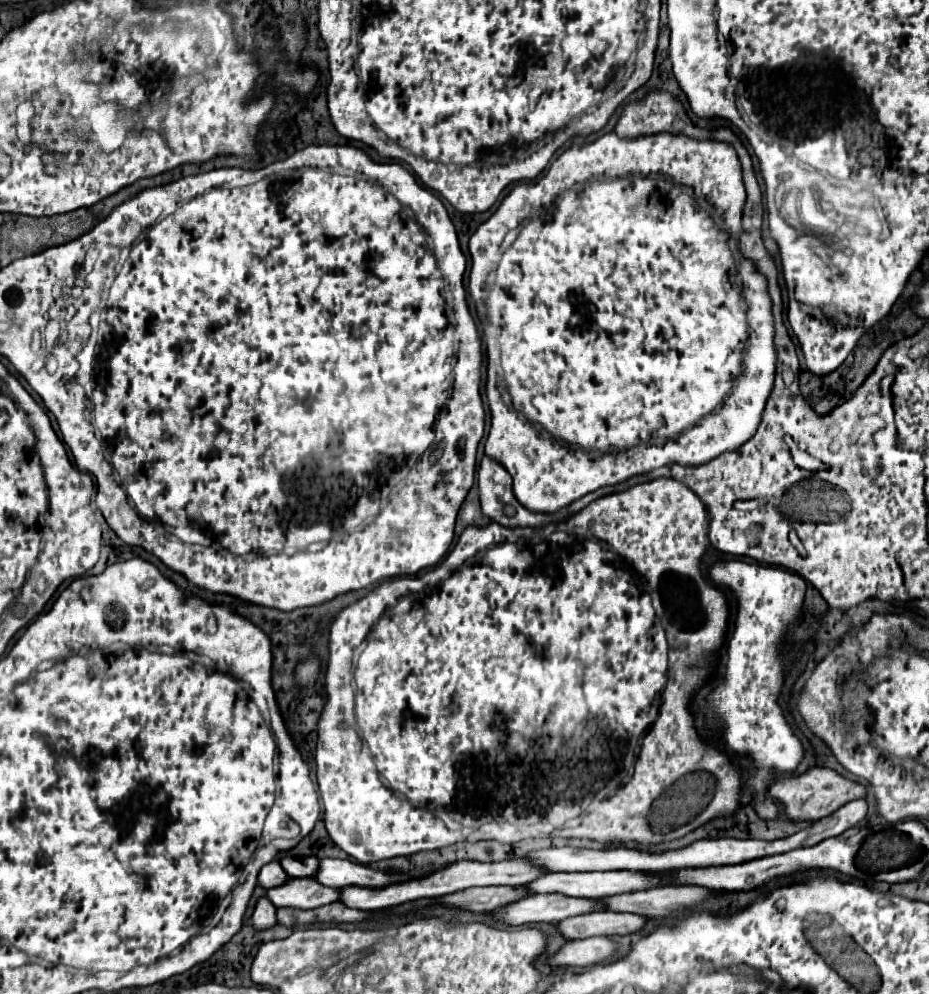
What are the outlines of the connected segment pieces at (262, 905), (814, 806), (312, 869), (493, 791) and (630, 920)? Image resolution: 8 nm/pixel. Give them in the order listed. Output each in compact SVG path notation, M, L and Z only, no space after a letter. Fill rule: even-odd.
M262 897L258 903L256 903L256 909L254 909L254 915L252 915L252 927L262 931L262 929L270 929L274 927L278 921L276 921L276 907L270 903L268 897Z
M812 767L802 775L780 777L772 783L772 789L770 789L770 797L774 801L784 803L784 813L790 821L818 821L822 817L828 817L842 805L846 805L854 799L862 799L864 793L866 793L866 789L860 783L848 781L842 775L838 775L836 771L824 769L824 767Z
M284 857L280 863L292 879L304 879L304 877L312 879L316 877L320 867L318 857Z
M662 477L662 479L648 481L648 483L638 483L622 493L612 493L612 495L596 499L594 503L590 503L588 507L584 507L582 511L572 515L572 523L590 531L592 535L602 535L602 539L606 539L606 543L610 543L610 547L614 547L614 551L618 551L622 557L618 553L602 547L602 541L598 541L594 537L566 533L564 529L548 533L542 529L520 527L518 539L506 543L506 527L500 527L494 521L488 523L486 527L472 525L472 527L466 527L464 533L458 537L458 543L454 545L452 553L448 553L448 557L436 569L424 573L426 579L430 577L428 581L434 581L434 575L438 575L438 581L444 579L442 583L430 583L430 585L422 587L420 577L392 578L386 580L382 585L378 585L376 589L372 589L366 597L362 597L356 603L342 609L334 617L334 621L330 625L330 637L328 637L328 667L326 667L326 677L324 677L328 701L326 701L326 705L320 713L320 719L318 719L316 777L318 777L318 787L320 787L320 795L322 795L322 803L324 803L324 822L328 835L352 859L368 865L368 863L374 863L380 859L410 857L420 851L436 851L436 849L464 841L476 843L482 840L494 840L488 839L488 827L486 827L484 819L480 819L480 817L492 817L494 821L504 823L504 821L514 821L518 817L528 817L534 813L542 815L536 823L536 837L526 837L526 839L548 839L548 837L550 839L570 839L577 837L578 839L598 841L604 845L628 843L628 841L642 843L642 845L656 845L662 841L680 839L686 833L706 825L708 821L712 821L716 817L728 817L728 815L736 813L736 809L740 805L740 797L742 797L742 781L746 781L748 775L744 775L738 767L734 767L730 757L718 745L710 745L710 743L702 741L702 737L698 735L698 729L694 727L696 721L690 711L690 705L692 705L698 689L712 675L712 671L718 667L720 649L726 641L728 617L730 617L730 607L728 607L726 595L714 583L706 581L706 577L700 569L700 561L710 547L710 541L708 541L710 515L708 515L704 503L698 499L698 495L688 485L684 485L676 479L670 479L670 477ZM638 573L642 573L648 579L648 585L652 589L652 599L650 599L650 593L646 591L644 583L640 581ZM666 635L670 639L670 679L668 679L668 641L666 641ZM644 733L646 733L646 737L644 737L642 755L640 755L638 741ZM568 759L576 761L576 767L556 767L560 763L564 765ZM624 783L628 783L628 785L618 789L616 795L610 797L606 802L603 801L603 791L612 785L616 787L616 785L624 785ZM560 799L576 801L573 805L566 805L564 811L568 816L570 815L571 820L580 821L579 826L584 825L584 827L567 829L565 825L560 830L549 832L549 825L555 824L552 822L543 823L543 818L546 815L543 812L549 811L549 807L557 807L560 812L560 803L562 802Z
M596 911L558 921L556 929L564 939L586 939L594 935L628 935L642 929L644 925L646 919L638 915L614 915L612 911Z

